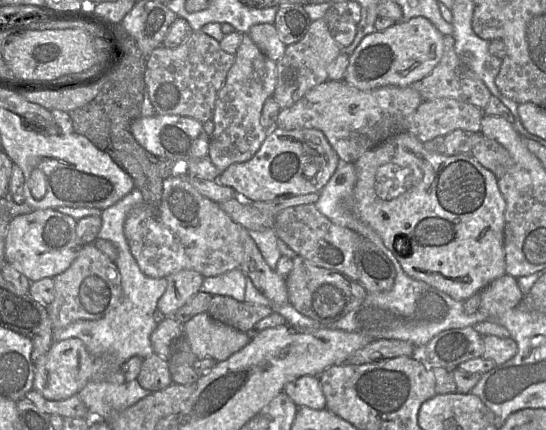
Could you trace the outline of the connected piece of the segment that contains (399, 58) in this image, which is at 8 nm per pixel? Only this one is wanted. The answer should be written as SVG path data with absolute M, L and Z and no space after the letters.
M425 17L399 21L383 31L366 35L349 55L344 81L359 90L368 91L383 86L410 86L430 74L440 62L444 35Z

